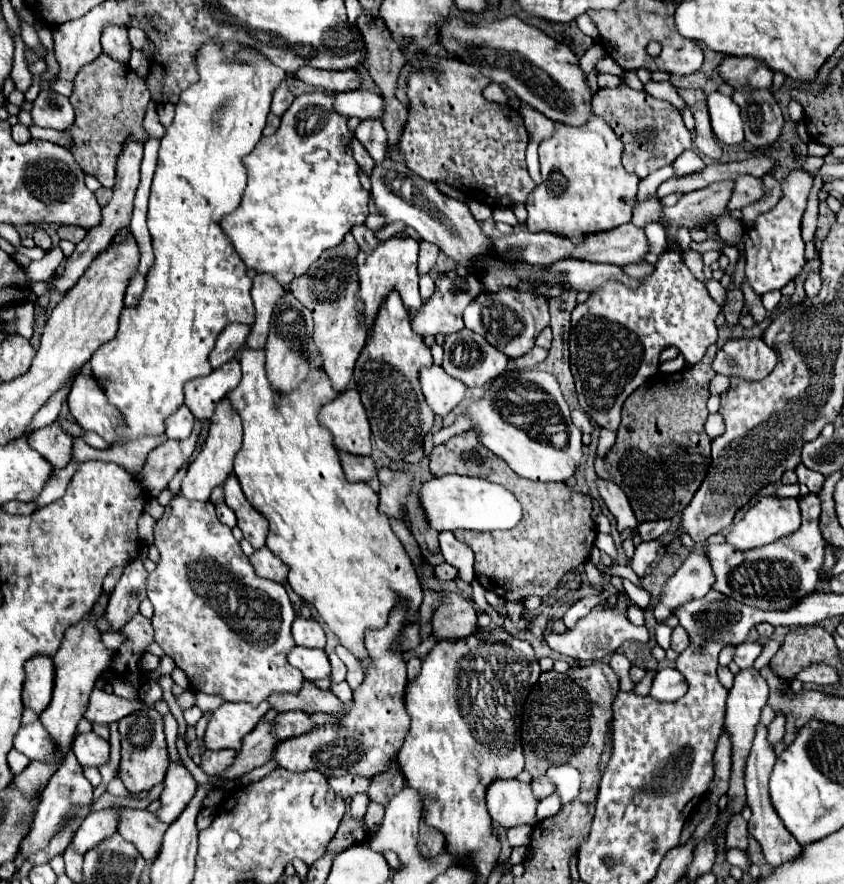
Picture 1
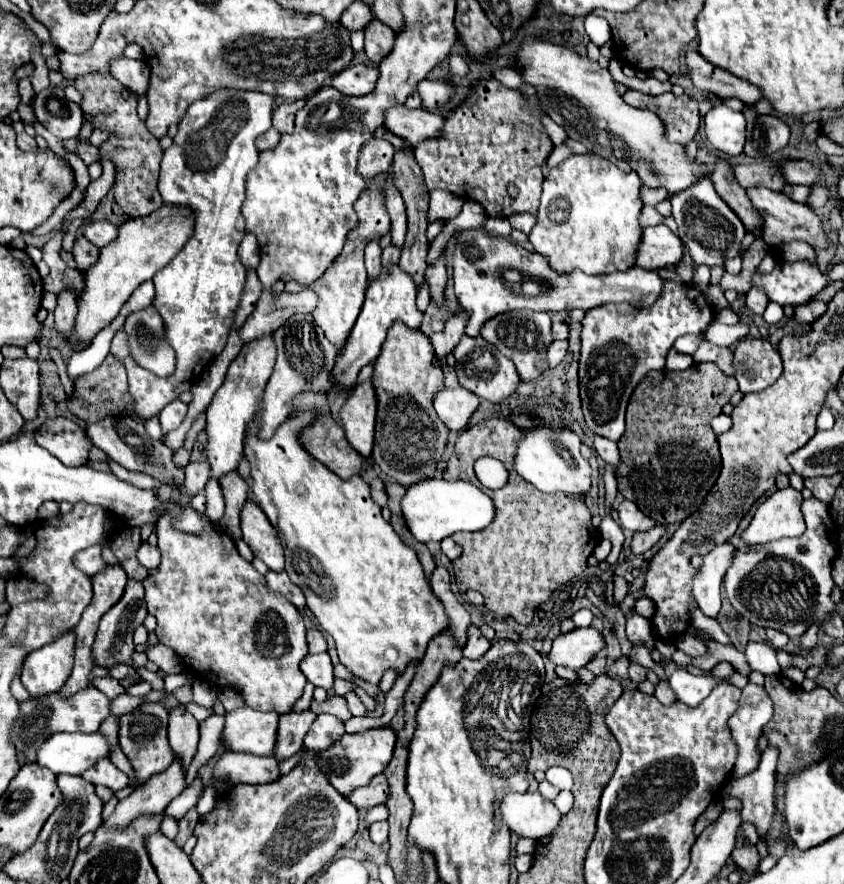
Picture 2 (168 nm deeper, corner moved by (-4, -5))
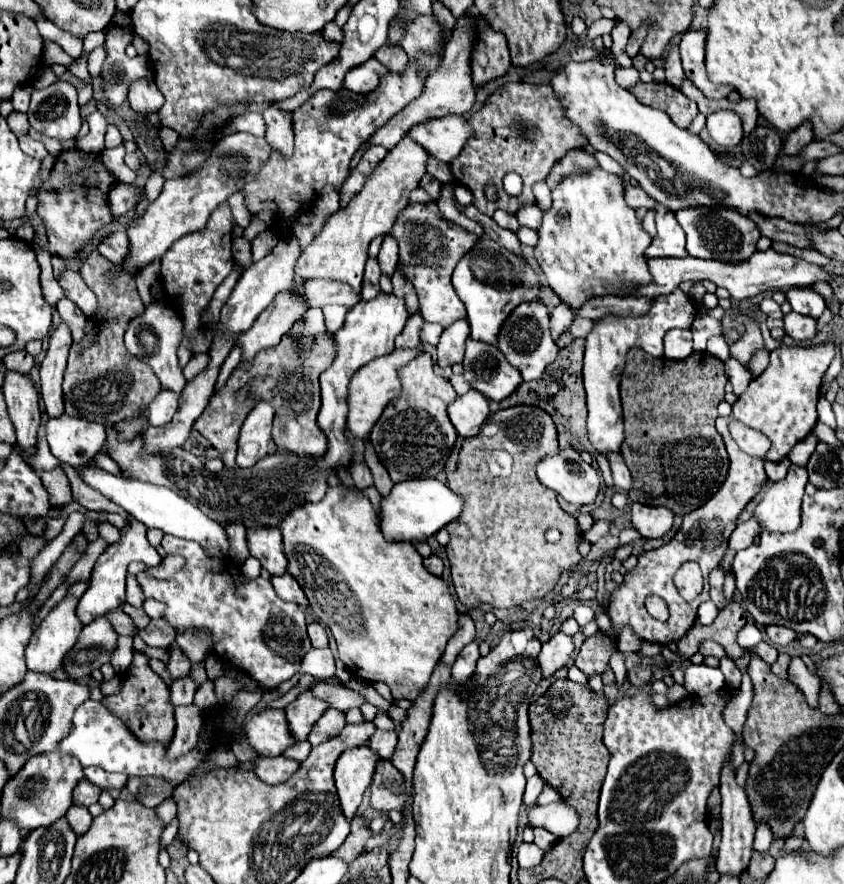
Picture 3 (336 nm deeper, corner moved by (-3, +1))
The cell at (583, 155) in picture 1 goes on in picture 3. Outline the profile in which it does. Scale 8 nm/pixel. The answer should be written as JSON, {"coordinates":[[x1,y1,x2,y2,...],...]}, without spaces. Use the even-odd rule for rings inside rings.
{"coordinates":[[595,166,587,172,569,174,551,192,553,206,543,212,543,224,537,230,539,242,535,246,535,258,547,278,547,286,559,294,563,302,567,302,571,308,579,308,585,300,591,296,603,296,605,286,613,284,609,288,631,288,631,286,643,286,651,280,651,274,647,270,647,258,645,250,651,244,651,236,645,232,643,224,637,218,637,212,625,202,625,178,605,172,603,168],[583,284,591,284,591,292,585,292]]}

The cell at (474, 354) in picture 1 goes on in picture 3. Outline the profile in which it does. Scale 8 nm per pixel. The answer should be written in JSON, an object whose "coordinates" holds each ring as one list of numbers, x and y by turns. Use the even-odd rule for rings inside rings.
{"coordinates":[[473,338,467,340,463,376,471,388,495,402,507,398,521,384,519,370,507,362,497,346]]}

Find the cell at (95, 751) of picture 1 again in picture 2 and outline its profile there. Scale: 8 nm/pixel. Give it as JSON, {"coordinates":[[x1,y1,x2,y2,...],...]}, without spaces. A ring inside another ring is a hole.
{"coordinates":[[102,758,100,762,96,762,96,766,92,766,90,770,86,770,86,772,82,774,82,778,84,778,86,782,92,782,94,786,96,786,96,784,102,784,102,786,114,790,114,792,116,792,116,790,122,790,122,788,126,788,126,786,130,784,128,776,126,776,124,772,120,772,120,770,112,764,110,758]]}

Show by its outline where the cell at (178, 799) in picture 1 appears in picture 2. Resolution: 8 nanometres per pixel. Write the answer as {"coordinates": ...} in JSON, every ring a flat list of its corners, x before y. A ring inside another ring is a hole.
{"coordinates":[[184,706,170,710,168,738,176,758,184,762,184,768,188,768,198,746,198,720]]}

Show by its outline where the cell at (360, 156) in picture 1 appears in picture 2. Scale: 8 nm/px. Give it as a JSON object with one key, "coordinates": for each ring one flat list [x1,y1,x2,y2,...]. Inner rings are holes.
{"coordinates":[[392,182,386,186,386,190,388,190,386,192,386,208,392,218,392,230,390,230,392,246,402,248,404,236,406,236,406,206,404,206,404,200,400,198,400,192,394,188]]}

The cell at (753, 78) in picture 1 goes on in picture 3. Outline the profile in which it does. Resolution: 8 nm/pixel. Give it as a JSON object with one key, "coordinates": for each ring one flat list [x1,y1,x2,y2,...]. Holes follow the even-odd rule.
{"coordinates":[[689,30,681,36,681,62,685,76,707,96,713,100,727,98,731,88,729,84,713,84,705,72,705,32]]}

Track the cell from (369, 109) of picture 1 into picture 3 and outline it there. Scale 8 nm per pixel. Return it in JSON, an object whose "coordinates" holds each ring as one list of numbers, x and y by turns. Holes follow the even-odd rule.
{"coordinates":[[443,116,443,118,431,118,427,122,415,124,407,132,417,144,421,144,431,156,451,162,453,156,461,152,467,138,473,134,467,126,467,120,463,116]]}

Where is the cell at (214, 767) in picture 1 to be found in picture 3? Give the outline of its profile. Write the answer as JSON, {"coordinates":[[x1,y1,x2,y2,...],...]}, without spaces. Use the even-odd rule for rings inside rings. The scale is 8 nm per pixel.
{"coordinates":[[253,756,249,762,251,762,257,778,267,784,281,784,299,768,299,762,289,760,285,756,275,756,275,758]]}

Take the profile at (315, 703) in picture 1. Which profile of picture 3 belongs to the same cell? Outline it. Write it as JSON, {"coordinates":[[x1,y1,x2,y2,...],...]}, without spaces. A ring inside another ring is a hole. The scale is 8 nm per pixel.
{"coordinates":[[315,684,311,688,315,698,323,698,331,708,339,708,341,712,347,712,349,708,359,708,363,704,363,696,357,692,345,688,345,686,331,686,331,684]]}

